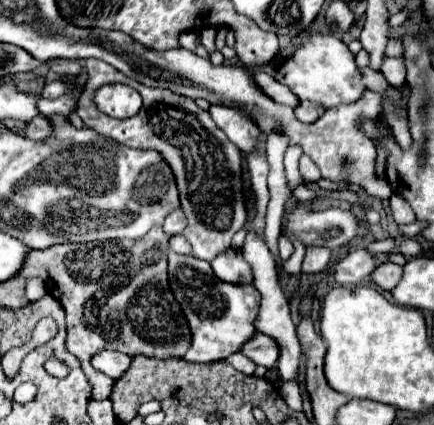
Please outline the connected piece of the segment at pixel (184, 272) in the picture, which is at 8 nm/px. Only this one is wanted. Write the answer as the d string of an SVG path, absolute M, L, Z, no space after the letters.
M170 253L168 261L170 261L170 265L168 265L170 287L172 287L176 301L182 305L182 311L190 323L190 333L192 333L192 347L184 355L184 359L190 363L212 363L212 361L224 359L232 353L238 353L240 347L248 339L252 339L252 335L256 335L254 321L256 321L258 309L260 309L260 293L250 285L232 285L232 283L224 283L224 281L216 279L208 261L200 261L196 257L186 257L186 255L178 255L178 253Z

